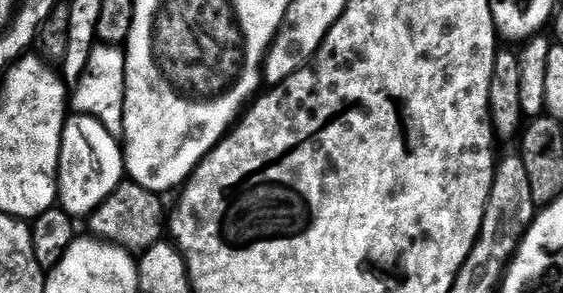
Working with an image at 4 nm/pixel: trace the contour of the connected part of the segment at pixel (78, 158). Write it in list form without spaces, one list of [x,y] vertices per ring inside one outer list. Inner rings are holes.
[[[72,114],[63,130],[63,152],[59,158],[58,206],[72,217],[90,216],[125,179],[125,151],[120,140],[92,115]]]

